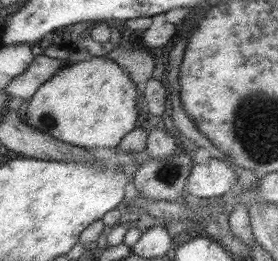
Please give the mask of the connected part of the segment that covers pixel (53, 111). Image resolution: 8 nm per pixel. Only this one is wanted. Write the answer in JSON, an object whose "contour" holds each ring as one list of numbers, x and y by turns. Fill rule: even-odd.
{"contour":[[105,56,71,63,43,83,27,101,27,124,65,143,90,151,111,150,137,127,138,90,135,81,120,64]]}

